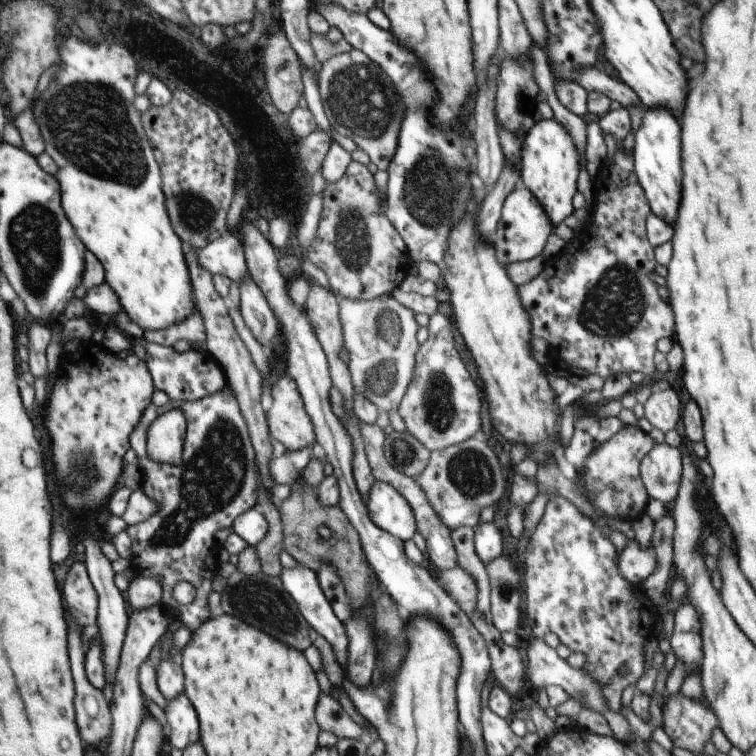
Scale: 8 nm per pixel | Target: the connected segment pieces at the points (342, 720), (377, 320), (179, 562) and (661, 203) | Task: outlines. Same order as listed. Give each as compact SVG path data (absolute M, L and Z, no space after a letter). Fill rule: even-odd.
M321 693L315 715L321 730L335 734L338 739L368 741L364 730L342 709L338 700L328 693Z
M387 295L367 301L345 299L338 296L336 298L339 304L339 317L345 347L348 349L350 356L348 366L355 392L363 394L370 402L373 402L380 412L397 410L412 380L415 369L415 356L420 346L416 339L416 332L418 332L420 325L414 319L415 312L398 303L394 297Z
M228 384L210 396L198 401L168 401L163 406L150 403L142 413L136 428L130 435L129 443L137 454L138 465L143 474L142 490L148 498L159 504L156 514L148 520L130 526L128 536L131 538L130 566L137 576L155 576L163 586L161 604L169 613L170 618L182 620L191 632L196 630L210 617L207 600L212 590L212 581L218 576L218 553L221 545L215 538L217 530L230 529L234 520L243 512L254 508L259 500L259 482L257 481L257 466L255 463L255 448L253 447L249 430L244 420L238 399ZM172 409L180 409L187 420L187 433L183 446L182 462L176 465L162 464L152 460L147 455L147 435L149 426L156 418ZM186 581L196 589L196 596L190 604L178 604L173 595L173 588L179 582Z
M665 107L646 108L642 127L632 130L635 136L632 148L634 170L644 189L652 214L674 225L679 213L682 190L681 126L674 114Z

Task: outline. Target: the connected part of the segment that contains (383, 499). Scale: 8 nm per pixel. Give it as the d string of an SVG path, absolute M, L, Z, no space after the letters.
M376 481L366 502L372 522L399 538L409 541L417 532L417 522L409 502L391 484Z

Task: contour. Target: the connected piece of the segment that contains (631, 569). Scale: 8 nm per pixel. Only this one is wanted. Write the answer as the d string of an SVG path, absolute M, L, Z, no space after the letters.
M634 535L619 556L619 571L622 576L636 585L646 580L657 567L657 554L652 544L641 547Z

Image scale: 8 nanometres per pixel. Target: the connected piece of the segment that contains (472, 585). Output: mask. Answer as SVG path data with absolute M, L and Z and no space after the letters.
M460 566L438 572L438 577L444 580L446 592L459 604L459 607L469 616L477 607L476 579Z

